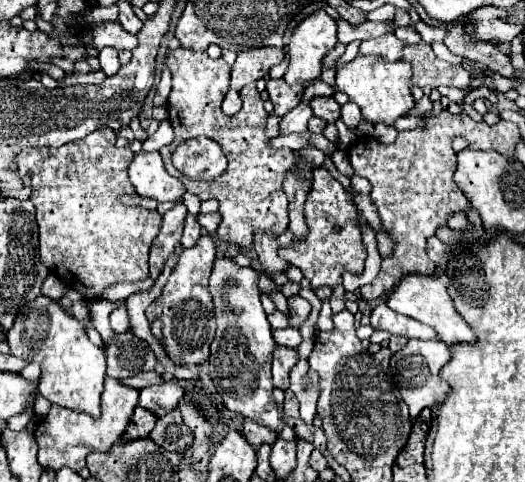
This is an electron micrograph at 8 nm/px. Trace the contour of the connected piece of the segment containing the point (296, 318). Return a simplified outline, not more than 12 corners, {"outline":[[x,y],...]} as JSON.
{"outline":[[302,296],[288,298],[290,326],[300,326],[312,310]]}

